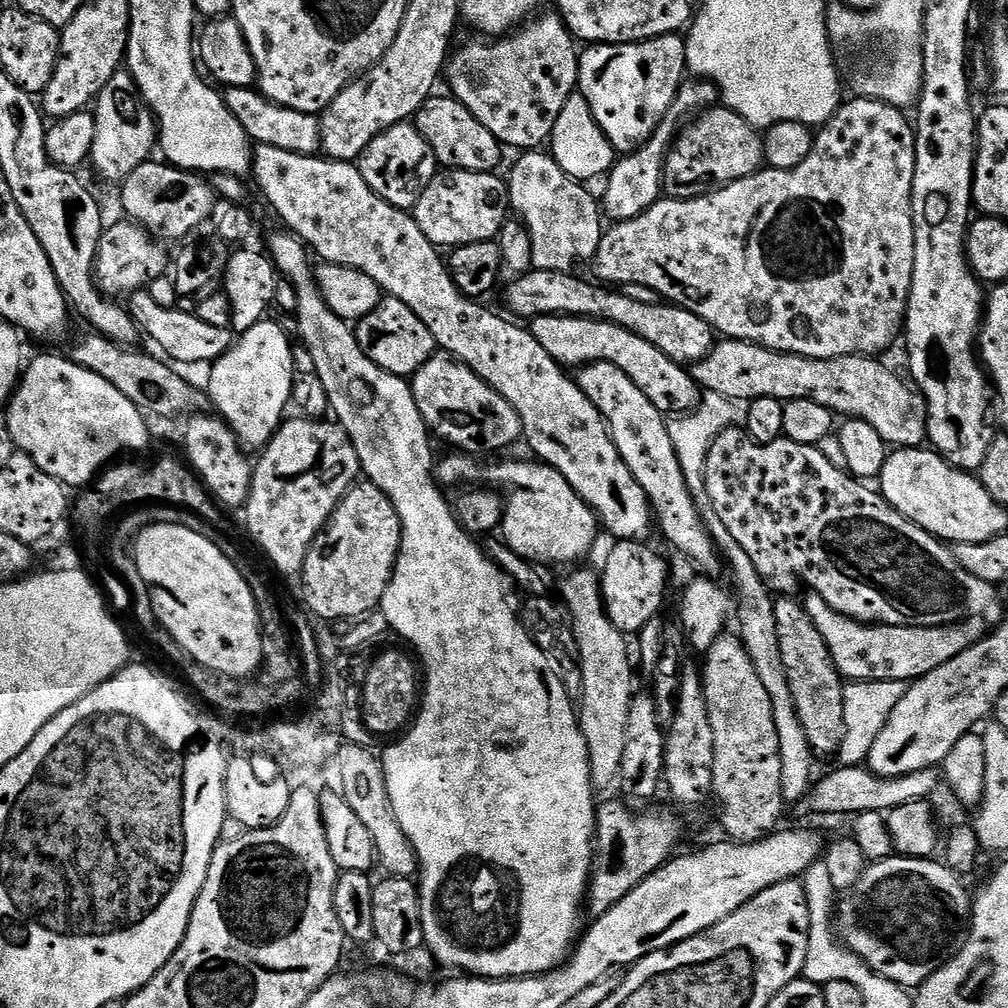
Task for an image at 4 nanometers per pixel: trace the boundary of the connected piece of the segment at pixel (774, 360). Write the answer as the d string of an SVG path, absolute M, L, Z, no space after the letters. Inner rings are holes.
M721 339L713 343L710 354L691 365L690 371L704 392L722 394L733 402L751 402L758 398L778 398L784 403L792 400L806 400L826 406L837 415L866 421L874 427L880 440L894 448L921 447L927 441L928 404L917 389L910 387L877 357L846 355L834 359L808 359L805 356L775 352L744 340Z

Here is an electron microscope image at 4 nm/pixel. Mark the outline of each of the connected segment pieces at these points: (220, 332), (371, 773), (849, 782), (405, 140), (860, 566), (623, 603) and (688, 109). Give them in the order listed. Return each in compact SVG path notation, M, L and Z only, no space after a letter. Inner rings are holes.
M147 290L132 293L130 297L130 311L137 322L139 331L143 333L143 335L145 332L145 334L161 348L159 351L163 353L169 361L175 362L177 365L211 365L222 354L226 354L234 343L233 333L229 331L229 329L218 329L217 326L207 325L206 322L200 320L199 317L191 311L190 313L180 312L181 310L158 306L158 302L154 302L154 298Z
M348 742L345 748L340 752L340 785L339 791L350 802L350 810L358 814L362 826L370 830L370 838L374 838L376 847L376 859L379 867L384 867L389 877L398 880L412 880L417 875L418 865L416 863L416 851L414 846L410 846L410 838L402 834L402 826L398 826L398 818L394 818L394 810L390 806L390 794L386 790L386 778L384 777L384 766L379 755L376 756L368 748L363 748L363 743Z
M840 766L837 769L828 778L821 781L819 779L805 797L804 806L816 814L884 814L890 809L905 805L906 802L931 797L930 794L942 784L942 774L937 767L916 771L914 774L899 776L896 779L882 779L864 766Z
M405 122L390 126L390 130L380 132L370 146L361 154L358 167L362 178L366 178L366 186L378 194L390 206L405 210L415 209L416 203L426 194L432 179L438 174L438 165L434 150L430 150L430 142L422 138L415 123Z
M740 426L722 430L722 434L718 434L718 438L714 438L714 442L710 446L710 454L706 456L704 489L718 514L718 518L722 518L722 524L726 526L726 530L730 530L730 538L734 538L734 542L738 542L738 546L742 546L742 550L746 550L746 554L750 556L750 562L754 564L754 570L758 570L758 574L763 578L765 584L773 589L790 590L786 588L794 587L796 580L801 580L808 587L808 590L821 596L835 612L849 616L851 620L857 620L860 624L937 628L943 624L958 624L965 620L981 618L988 622L999 621L1002 613L1000 613L1000 600L996 597L997 585L982 582L982 578L974 578L974 574L962 570L962 566L952 556L952 549L947 543L937 540L929 532L922 530L902 514L898 514L898 510L894 510L894 506L890 506L890 502L886 502L875 487L867 488L864 484L867 483L861 482L845 469L834 466L834 463L819 451L817 445L799 444L787 438L781 438L769 444L758 444Z
M617 540L611 545L608 557L604 560L604 572L599 573L600 595L604 597L604 612L619 632L639 634L647 624L653 623L664 604L664 591L668 588L668 572L659 554L647 543L638 540Z
M699 78L685 79L670 110L662 118L658 130L654 130L654 134L641 148L621 155L608 172L606 176L608 189L605 190L604 196L602 195L602 212L609 221L619 222L638 218L638 214L642 214L650 205L661 199L664 161L668 155L668 149L672 147L678 135L678 129L682 122L687 121L689 117L701 110L713 107L717 100L717 90L710 81Z

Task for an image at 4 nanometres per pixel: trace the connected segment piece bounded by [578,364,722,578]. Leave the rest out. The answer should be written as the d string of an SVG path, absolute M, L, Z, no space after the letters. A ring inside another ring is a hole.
M613 364L583 365L578 372L578 383L586 398L590 398L590 402L594 402L594 406L604 415L614 446L618 454L622 454L622 462L626 462L630 474L634 474L638 486L642 486L652 505L659 531L660 528L664 531L665 538L700 571L697 573L701 577L716 578L720 564L722 568L720 550L704 524L704 517L696 506L692 491L686 486L674 442L670 442L669 421L665 413L659 412L654 402L650 402L650 398L638 390L636 383Z

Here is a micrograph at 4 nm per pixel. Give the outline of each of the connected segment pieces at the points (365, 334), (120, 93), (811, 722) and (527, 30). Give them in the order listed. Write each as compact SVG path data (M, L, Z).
M388 296L381 299L380 305L370 314L366 314L355 325L354 331L366 358L374 362L382 370L386 370L395 376L411 378L429 360L431 356L437 355L438 349L434 342L434 334L426 330L422 318L406 306L398 298Z
M121 70L102 86L99 96L94 101L94 146L90 157L90 164L100 171L104 180L116 180L122 182L138 166L149 163L148 156L158 144L158 129L156 115L148 107L140 94L140 87L134 82L134 78L126 71Z
M789 595L773 603L774 626L778 634L778 650L782 650L782 666L786 670L786 682L790 682L790 694L794 698L794 710L798 710L798 722L806 730L813 757L835 757L846 734L843 713L843 694L846 681L834 666L826 638L818 634L818 626L810 618L799 599L790 600Z
M537 15L503 38L476 38L480 40L457 47L448 57L447 91L509 149L536 150L547 145L566 100L580 83L577 41L563 18L551 15Z

